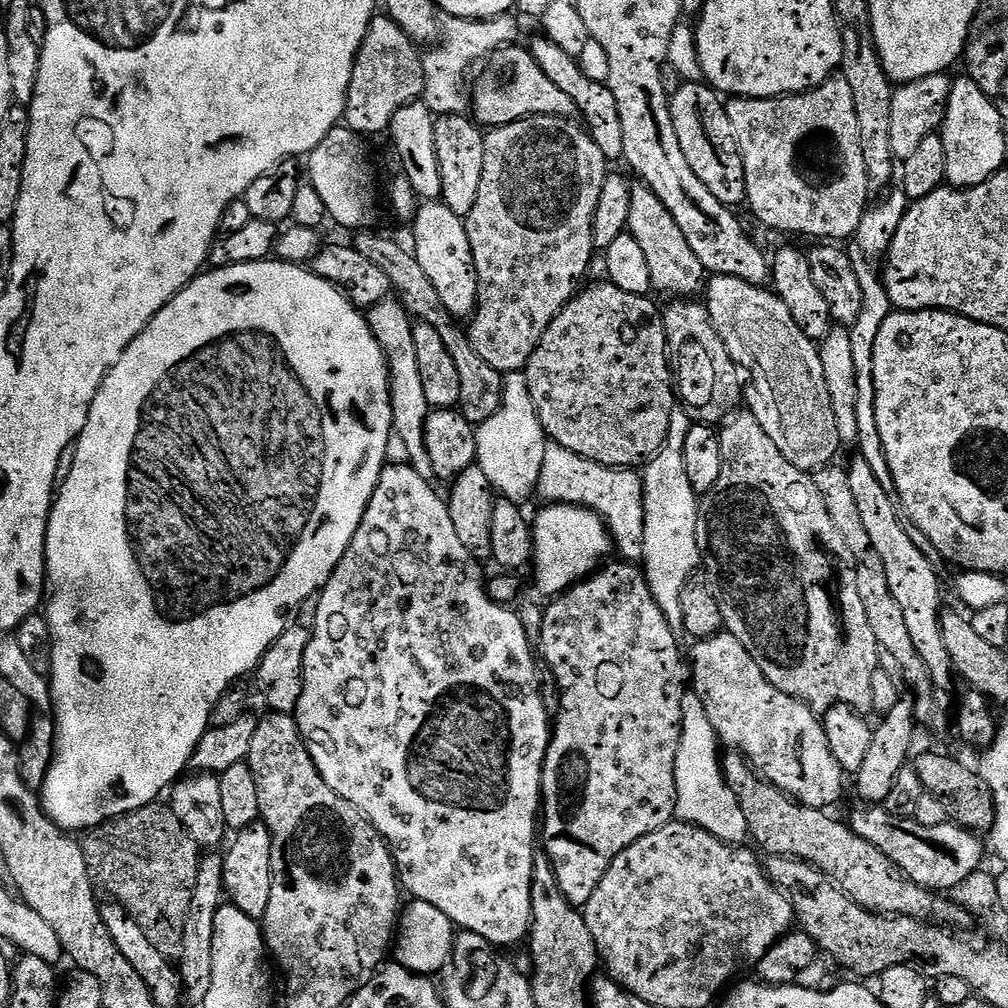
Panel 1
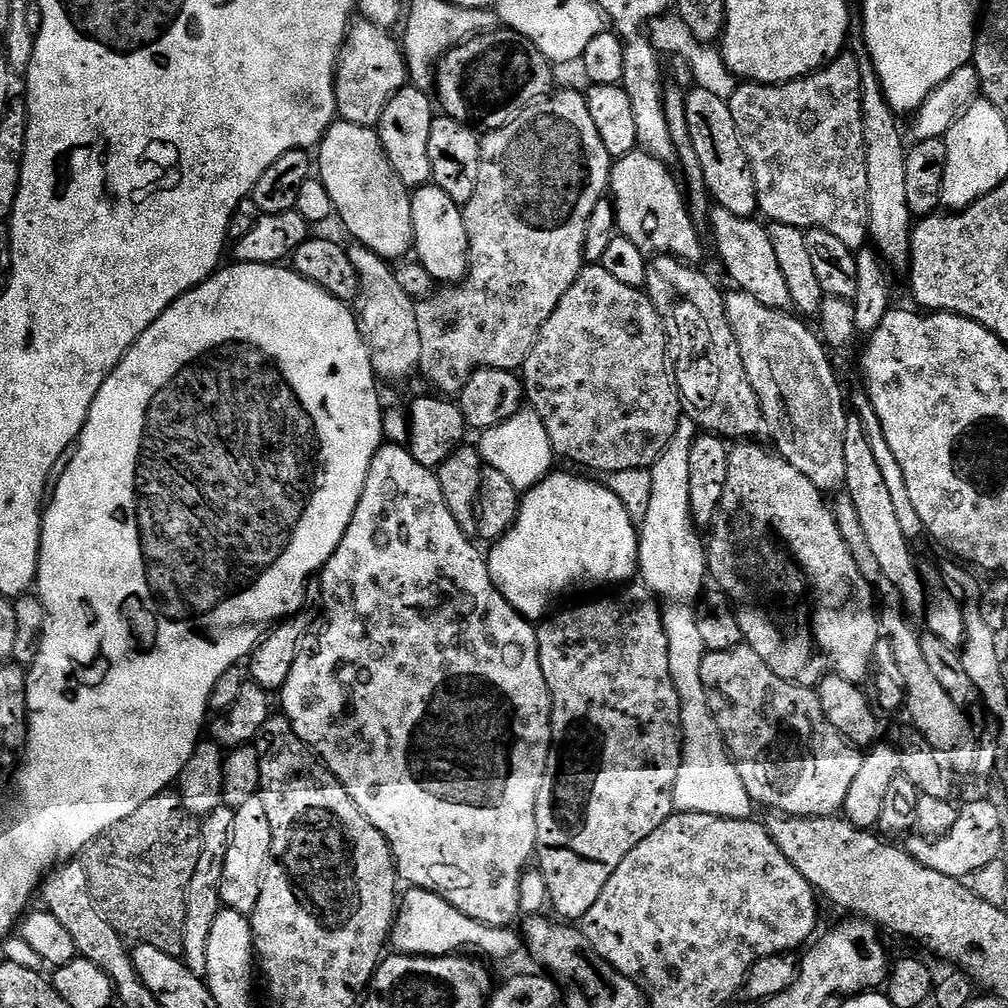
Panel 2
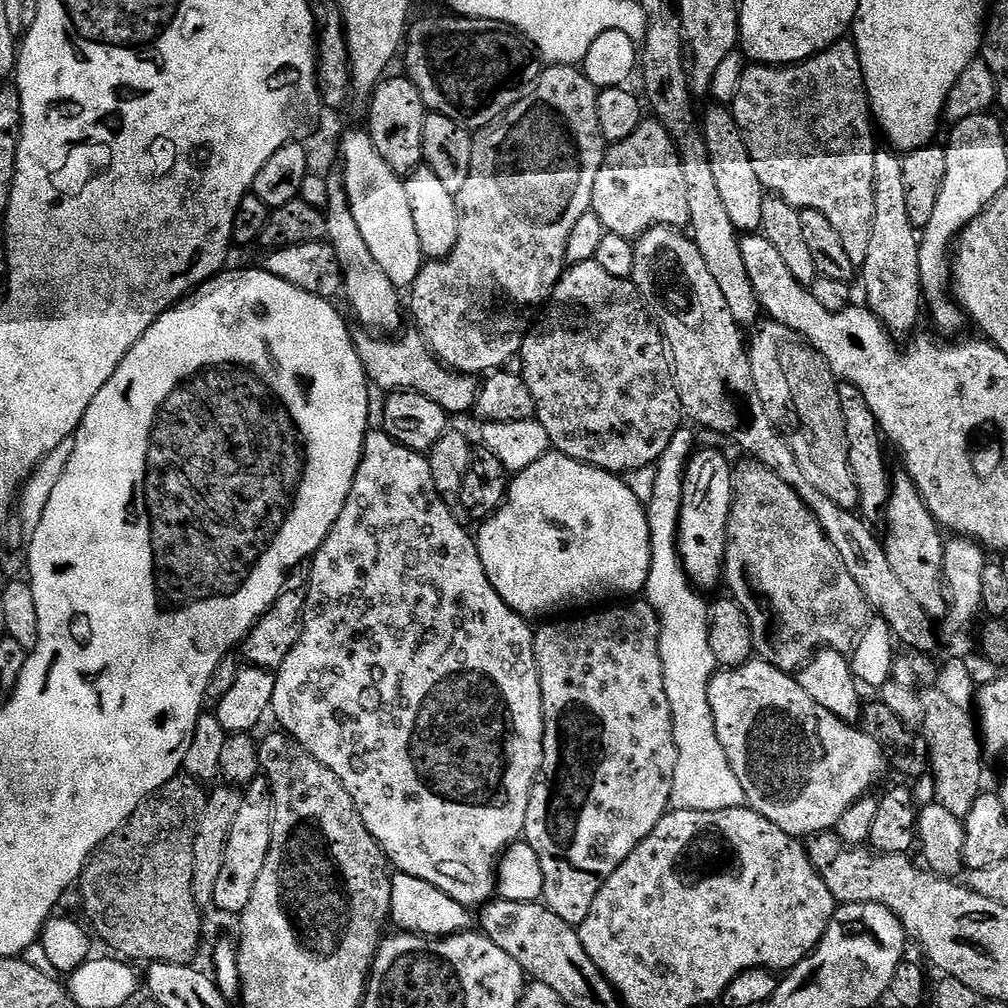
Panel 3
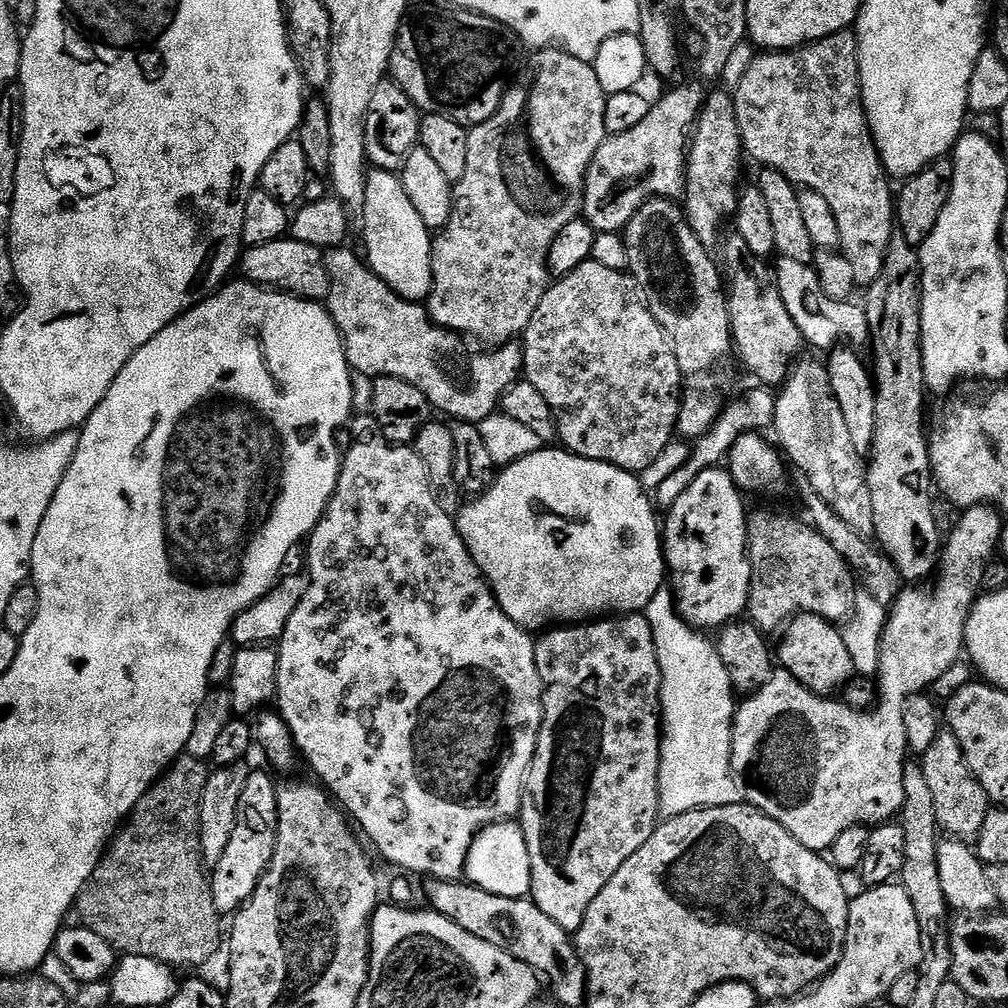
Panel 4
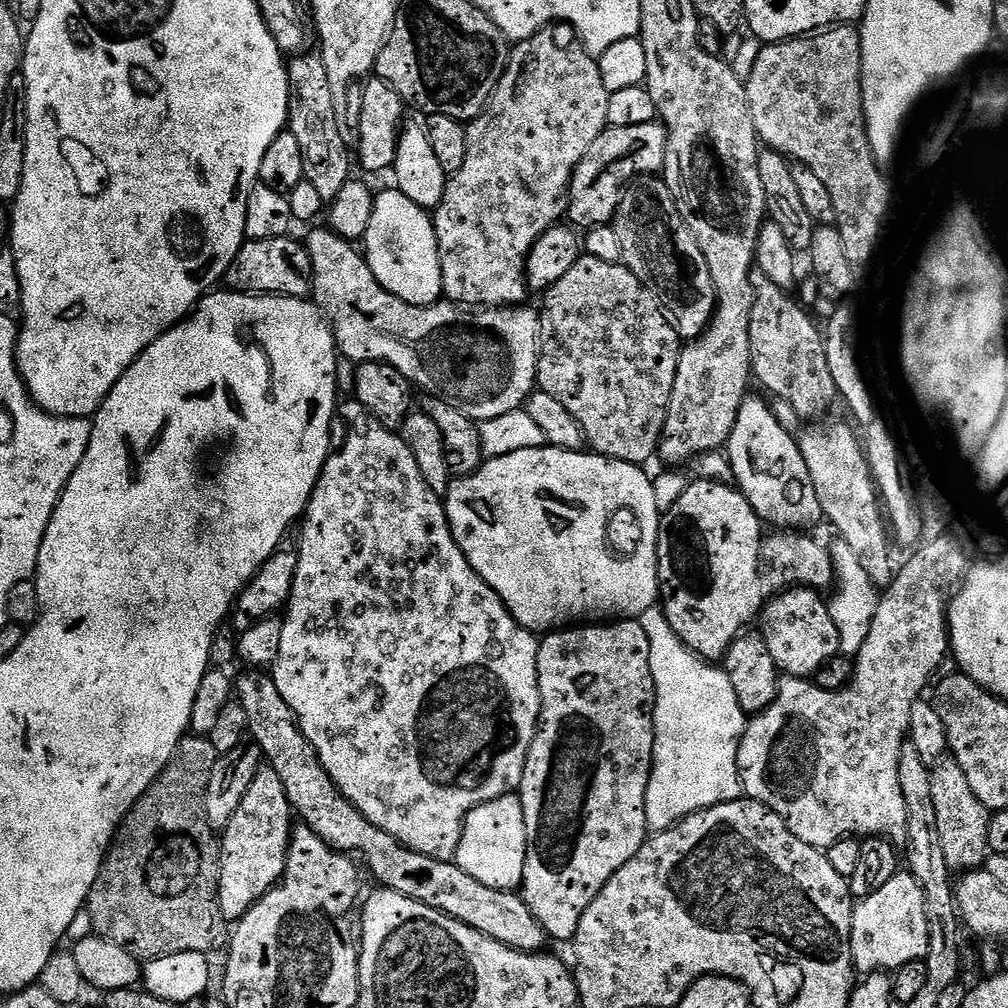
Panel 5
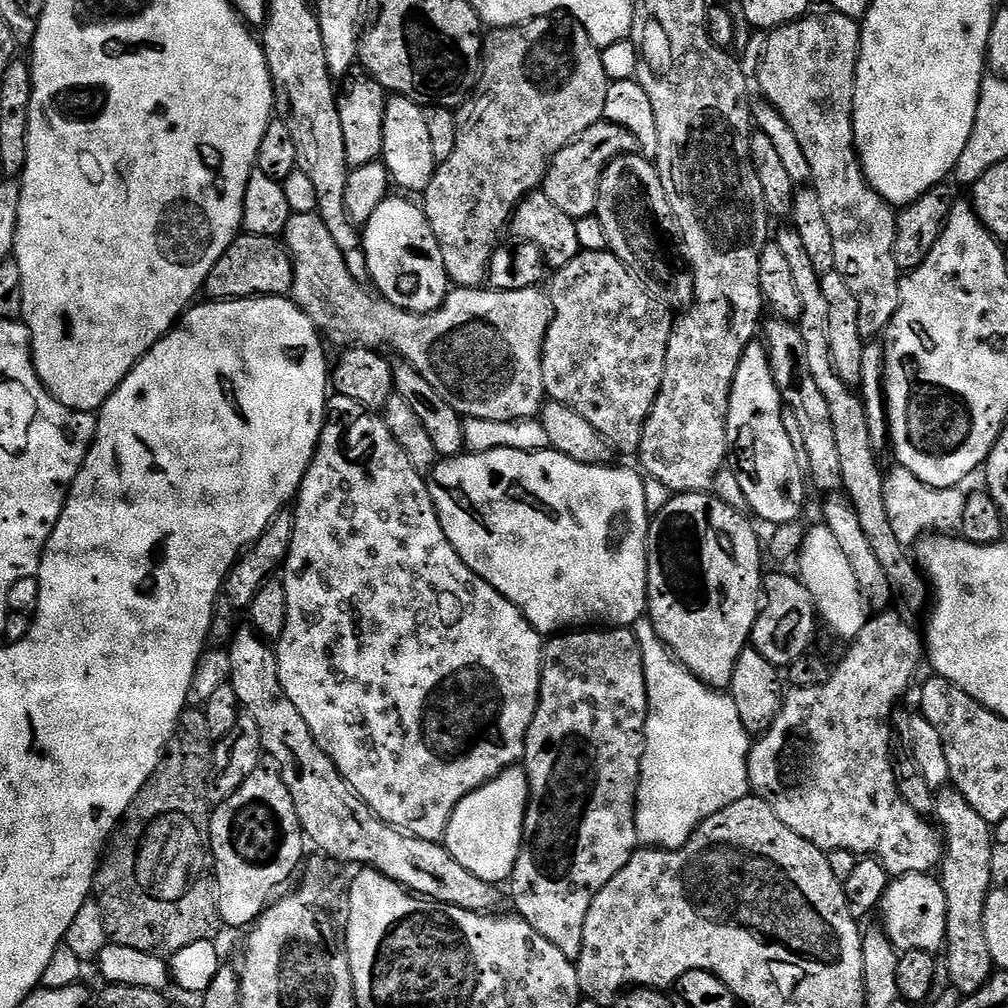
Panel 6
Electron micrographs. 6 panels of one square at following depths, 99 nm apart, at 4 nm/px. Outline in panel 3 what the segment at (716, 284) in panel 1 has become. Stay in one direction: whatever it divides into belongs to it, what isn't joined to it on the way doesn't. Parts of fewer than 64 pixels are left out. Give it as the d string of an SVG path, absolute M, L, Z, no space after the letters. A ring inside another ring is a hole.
M775 322L762 324L750 336L748 361L752 364L754 386L766 414L788 439L798 466L802 466L802 474L806 474L826 498L838 502L838 506L855 509L860 499L850 470L846 422L842 418L836 377L822 354L815 352L799 332Z

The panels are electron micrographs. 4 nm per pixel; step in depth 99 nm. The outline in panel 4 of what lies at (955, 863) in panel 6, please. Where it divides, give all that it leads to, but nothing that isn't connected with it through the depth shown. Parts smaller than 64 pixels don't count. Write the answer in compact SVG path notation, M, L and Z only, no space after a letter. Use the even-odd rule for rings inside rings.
M941 730L930 750L922 753L922 767L926 774L926 783L934 797L936 820L949 837L965 842L975 841L982 830L982 822L990 807L986 790L974 778L970 766L964 757L964 748L960 740L950 731Z

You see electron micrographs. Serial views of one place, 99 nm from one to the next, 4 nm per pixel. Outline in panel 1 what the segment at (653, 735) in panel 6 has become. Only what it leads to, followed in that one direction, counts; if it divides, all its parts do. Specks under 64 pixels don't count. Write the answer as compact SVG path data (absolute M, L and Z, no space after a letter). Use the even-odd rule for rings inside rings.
M677 406L670 418L670 434L666 434L666 442L662 450L653 460L643 465L644 509L646 510L646 538L644 539L644 559L642 571L648 581L650 590L662 610L666 614L666 622L674 630L684 627L682 614L682 596L688 577L701 567L701 556L696 537L700 505L698 493L690 486L690 478L686 474L686 434L690 434L694 420L683 407ZM685 691L682 734L678 742L676 763L675 819L694 824L727 844L744 846L750 840L746 814L742 814L742 806L738 806L738 798L734 798L734 790L730 790L724 775L720 748L722 741L706 714L704 703L695 691Z

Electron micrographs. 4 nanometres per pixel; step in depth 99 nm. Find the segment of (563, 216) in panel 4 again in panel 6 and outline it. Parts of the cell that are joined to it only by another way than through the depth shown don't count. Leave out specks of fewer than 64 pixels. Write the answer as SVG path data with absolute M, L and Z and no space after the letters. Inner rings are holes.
M553 14L540 16L537 20L531 20L529 24L521 24L519 28L497 28L487 33L484 41L484 54L480 70L480 81L472 90L471 96L455 109L456 125L458 126L458 139L454 150L446 162L436 165L436 173L430 182L430 186L422 194L422 207L424 217L428 219L430 230L434 230L434 238L438 238L438 250L442 250L442 262L446 266L446 274L453 285L462 288L479 288L488 279L488 267L494 250L501 247L500 235L509 227L512 214L516 207L530 195L537 191L544 183L544 176L548 173L550 162L568 144L573 144L590 126L604 119L604 107L606 106L606 90L609 86L609 78L602 66L600 57L601 49L586 34L586 30L577 20L567 14Z

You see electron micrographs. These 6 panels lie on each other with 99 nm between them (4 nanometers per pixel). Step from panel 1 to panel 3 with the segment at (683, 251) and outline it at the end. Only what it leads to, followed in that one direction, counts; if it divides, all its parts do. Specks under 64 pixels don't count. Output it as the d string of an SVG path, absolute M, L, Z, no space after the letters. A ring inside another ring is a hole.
M655 118L641 119L638 130L634 130L634 134L630 134L630 138L617 140L607 149L602 170L598 170L598 178L594 178L594 194L592 195L592 206L590 211L594 214L598 214L598 222L602 222L605 232L613 232L631 241L635 241L636 237L641 236L643 232L659 224L669 224L671 228L678 228L681 230L689 227L688 219L690 218L690 206L686 206L686 177L682 174L680 153L676 150L676 141L672 139L672 135L664 129L663 124L661 124L659 120Z

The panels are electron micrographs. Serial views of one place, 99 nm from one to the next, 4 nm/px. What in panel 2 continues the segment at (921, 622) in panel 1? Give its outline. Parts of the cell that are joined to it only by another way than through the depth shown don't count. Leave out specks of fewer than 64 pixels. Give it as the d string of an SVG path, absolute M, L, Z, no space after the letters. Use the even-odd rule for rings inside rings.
M855 414L849 415L846 426L846 442L842 442L844 457L846 458L846 474L844 488L850 502L854 502L854 510L858 510L858 518L862 522L862 531L866 533L866 542L870 542L870 550L874 559L878 561L880 574L890 578L890 582L898 590L900 603L907 615L920 618L924 615L924 607L928 605L928 588L916 569L916 562L912 558L913 545L902 534L897 513L894 511L893 500L885 485L885 478L874 458L870 448L870 441L866 436L863 423Z

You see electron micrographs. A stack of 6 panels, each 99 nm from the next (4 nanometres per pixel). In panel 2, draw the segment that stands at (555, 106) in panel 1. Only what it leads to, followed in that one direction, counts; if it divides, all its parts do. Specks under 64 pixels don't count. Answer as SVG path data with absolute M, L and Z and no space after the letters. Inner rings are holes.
M511 30L480 32L440 57L440 62L434 69L434 96L439 107L440 104L444 107L441 108L443 115L469 124L471 128L492 132L495 128L509 124L522 109L553 91L552 71L553 65L542 54L542 50L522 38L522 34Z

